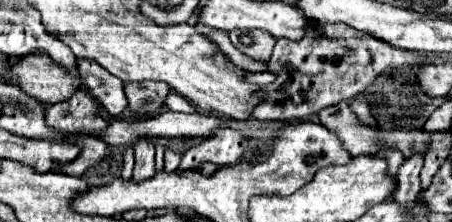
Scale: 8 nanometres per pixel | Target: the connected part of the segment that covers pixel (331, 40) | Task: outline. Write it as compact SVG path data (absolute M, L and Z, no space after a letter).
M308 20L302 40L278 38L272 58L268 60L268 72L276 76L272 84L260 88L262 102L254 108L254 120L304 120L326 106L342 100L352 100L362 94L378 74L386 68L418 68L422 54L404 48L390 48L374 36L366 36L348 24L314 24Z

